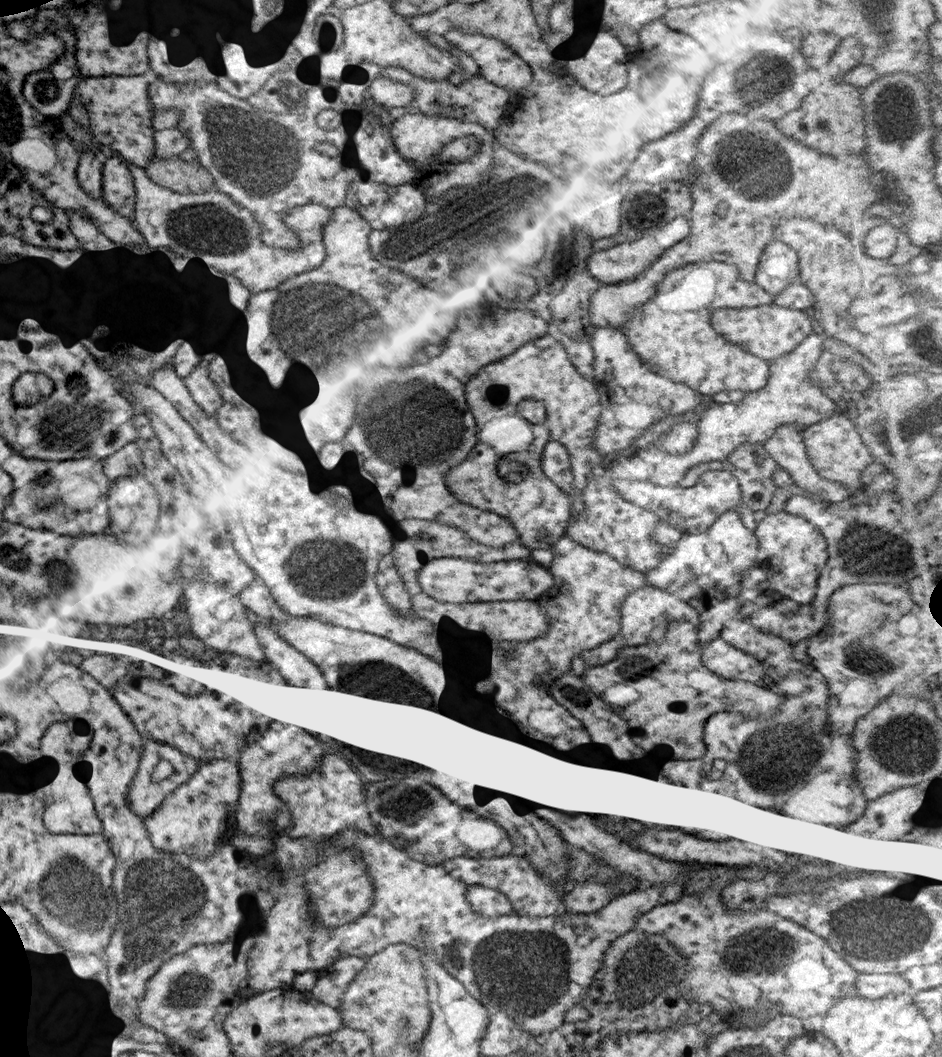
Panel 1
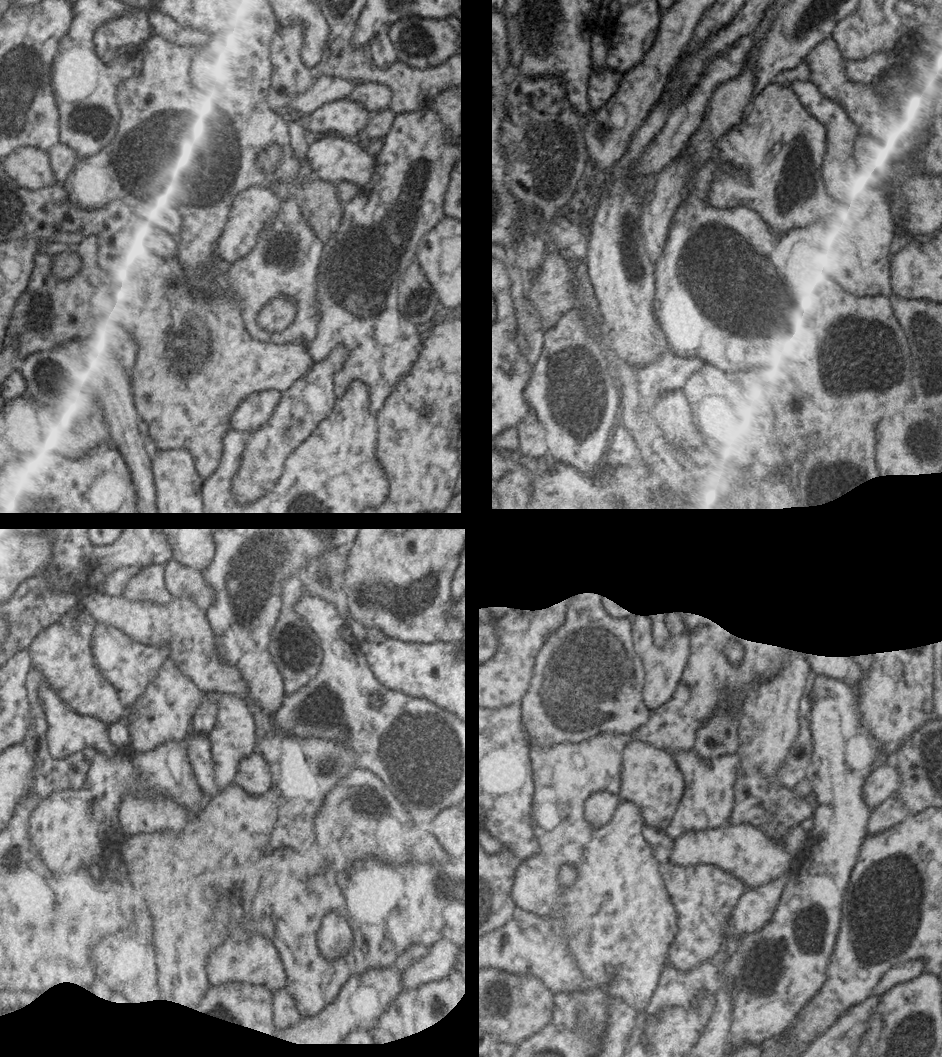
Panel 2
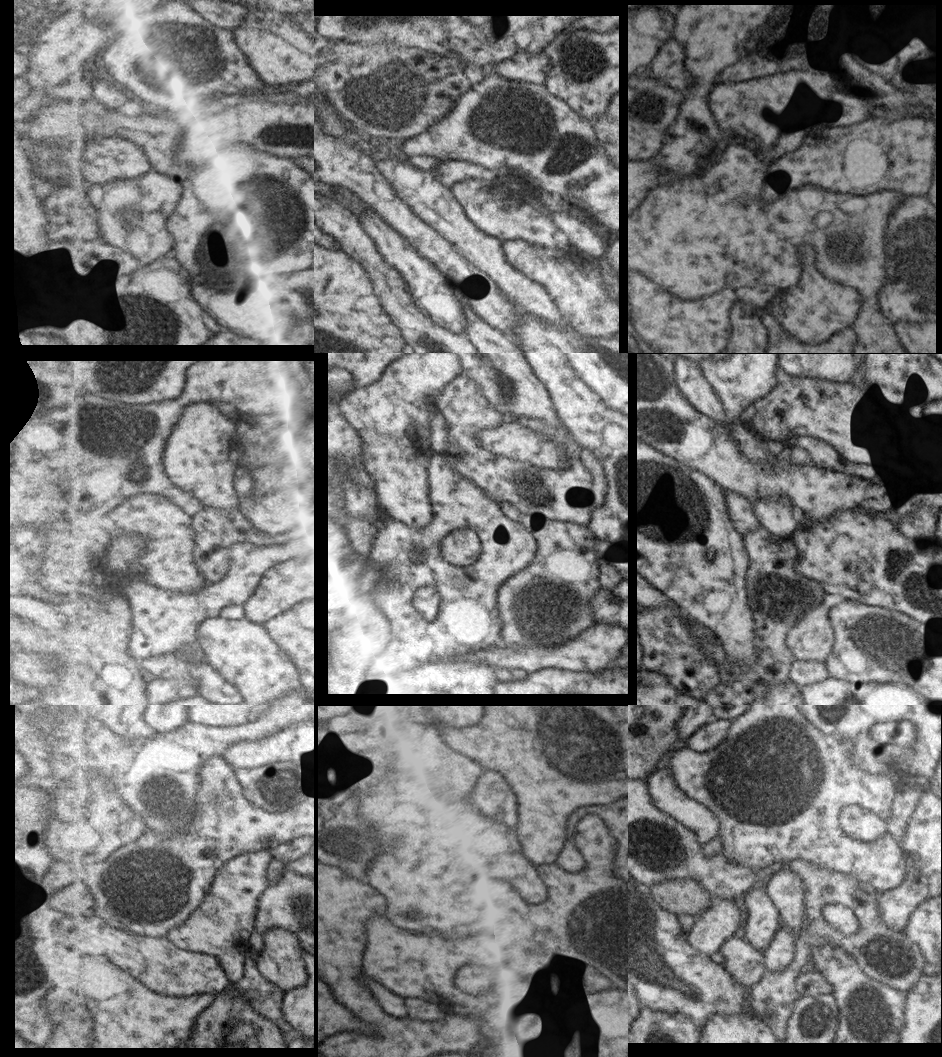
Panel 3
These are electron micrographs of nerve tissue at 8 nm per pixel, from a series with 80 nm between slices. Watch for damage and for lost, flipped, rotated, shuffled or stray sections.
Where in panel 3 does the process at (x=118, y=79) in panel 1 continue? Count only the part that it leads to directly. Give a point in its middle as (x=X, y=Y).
(x=743, y=961)

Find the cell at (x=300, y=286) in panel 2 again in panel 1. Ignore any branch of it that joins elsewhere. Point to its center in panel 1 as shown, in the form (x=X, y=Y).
(x=209, y=228)

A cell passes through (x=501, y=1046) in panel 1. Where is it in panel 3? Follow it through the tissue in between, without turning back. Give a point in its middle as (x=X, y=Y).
(x=527, y=67)

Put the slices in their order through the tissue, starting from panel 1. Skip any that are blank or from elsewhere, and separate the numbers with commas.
1, 3, 2

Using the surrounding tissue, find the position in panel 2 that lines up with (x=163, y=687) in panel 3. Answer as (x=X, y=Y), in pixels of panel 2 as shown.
(x=208, y=786)

